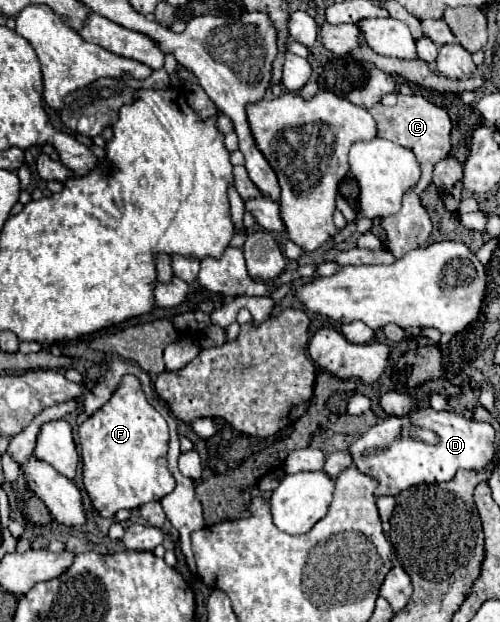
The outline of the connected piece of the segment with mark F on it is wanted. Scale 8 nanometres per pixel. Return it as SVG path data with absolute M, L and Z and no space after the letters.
M125 375L111 399L79 425L79 443L83 483L101 517L113 517L119 509L137 509L145 503L161 501L175 489L175 479L167 469L169 427L149 405L135 375Z

